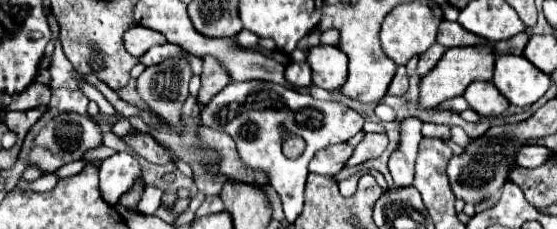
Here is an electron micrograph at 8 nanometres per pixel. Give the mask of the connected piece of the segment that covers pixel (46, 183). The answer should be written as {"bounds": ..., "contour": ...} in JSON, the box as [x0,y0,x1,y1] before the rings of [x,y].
{"bounds":[18,175,58,191],"contour":[[[42,175],[40,179],[32,181],[32,183],[26,183],[26,181],[20,181],[18,183],[18,189],[28,189],[28,191],[52,191],[58,183],[58,175]]]}

